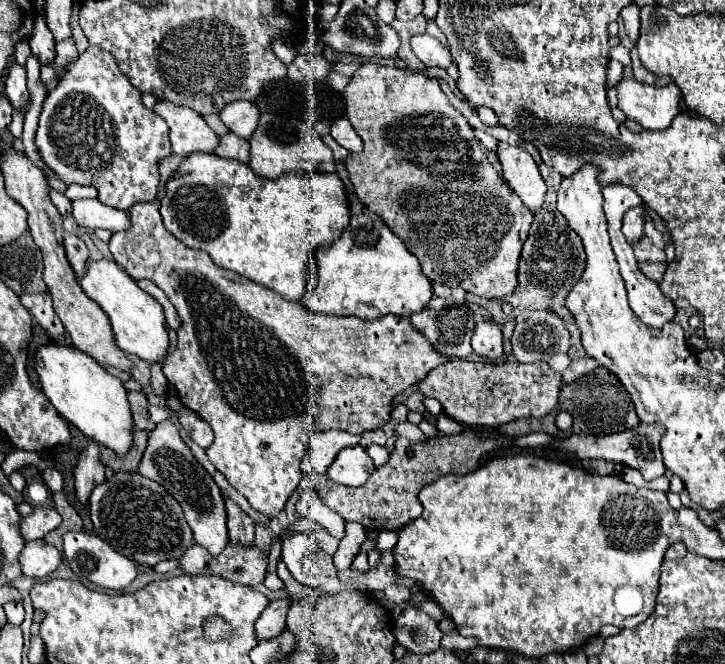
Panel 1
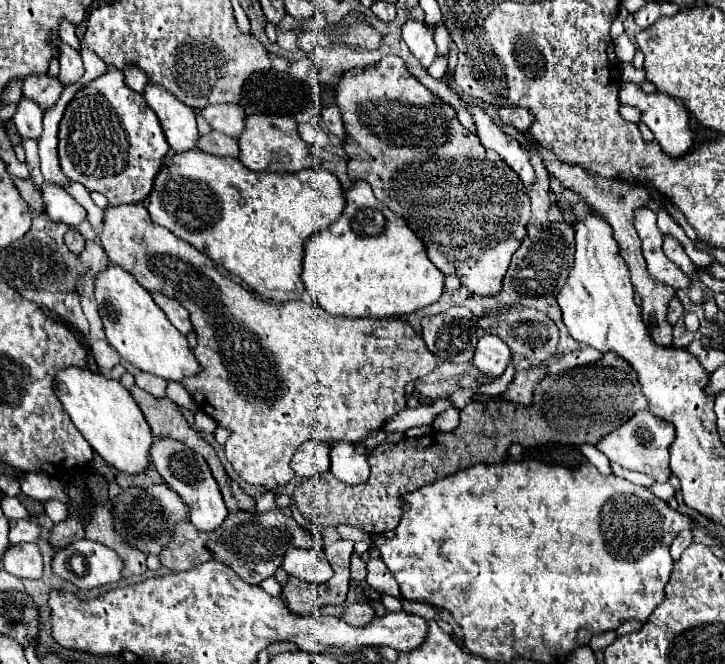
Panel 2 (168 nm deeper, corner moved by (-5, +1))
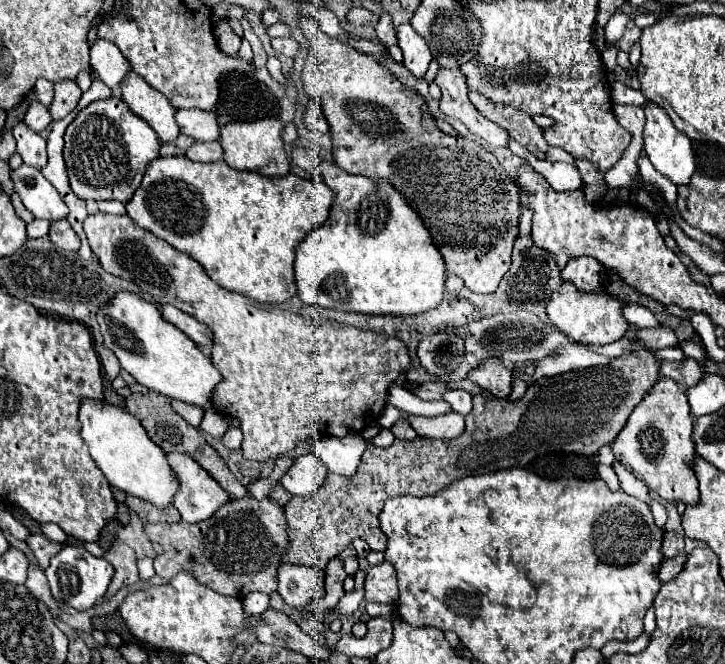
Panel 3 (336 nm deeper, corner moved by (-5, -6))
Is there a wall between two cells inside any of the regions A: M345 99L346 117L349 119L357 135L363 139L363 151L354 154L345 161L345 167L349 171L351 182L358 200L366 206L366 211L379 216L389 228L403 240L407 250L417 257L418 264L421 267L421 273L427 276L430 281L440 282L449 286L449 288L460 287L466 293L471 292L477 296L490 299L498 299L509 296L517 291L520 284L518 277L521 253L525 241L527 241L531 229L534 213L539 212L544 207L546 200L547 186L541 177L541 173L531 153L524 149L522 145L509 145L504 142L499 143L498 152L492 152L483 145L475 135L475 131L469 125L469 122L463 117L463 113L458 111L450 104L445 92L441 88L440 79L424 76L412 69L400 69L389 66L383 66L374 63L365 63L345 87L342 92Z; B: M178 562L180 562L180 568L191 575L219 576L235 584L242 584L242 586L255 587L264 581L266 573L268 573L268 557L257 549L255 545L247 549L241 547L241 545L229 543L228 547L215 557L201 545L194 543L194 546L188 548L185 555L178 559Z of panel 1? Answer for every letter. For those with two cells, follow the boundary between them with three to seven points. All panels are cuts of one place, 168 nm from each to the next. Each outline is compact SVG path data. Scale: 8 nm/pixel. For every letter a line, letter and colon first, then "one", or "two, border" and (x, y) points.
A: two, border (496, 152), (495, 154), (502, 167), (504, 180), (533, 213)
B: one

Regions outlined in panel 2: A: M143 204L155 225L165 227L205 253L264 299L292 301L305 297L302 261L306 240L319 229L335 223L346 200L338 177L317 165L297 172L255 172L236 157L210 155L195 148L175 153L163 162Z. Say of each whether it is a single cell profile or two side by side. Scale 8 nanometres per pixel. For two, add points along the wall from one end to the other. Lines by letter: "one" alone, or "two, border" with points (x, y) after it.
A: one

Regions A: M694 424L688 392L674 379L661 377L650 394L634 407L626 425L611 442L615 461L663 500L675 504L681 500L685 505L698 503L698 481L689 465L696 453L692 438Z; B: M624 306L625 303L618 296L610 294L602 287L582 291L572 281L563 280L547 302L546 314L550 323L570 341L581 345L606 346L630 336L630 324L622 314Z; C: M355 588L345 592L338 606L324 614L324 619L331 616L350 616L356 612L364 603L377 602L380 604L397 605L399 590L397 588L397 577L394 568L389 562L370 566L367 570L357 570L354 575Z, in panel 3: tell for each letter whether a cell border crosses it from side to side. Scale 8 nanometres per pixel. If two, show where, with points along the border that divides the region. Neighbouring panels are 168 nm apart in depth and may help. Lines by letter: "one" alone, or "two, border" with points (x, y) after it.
A: one
B: one
C: two, border (365, 571), (363, 581), (364, 602)

